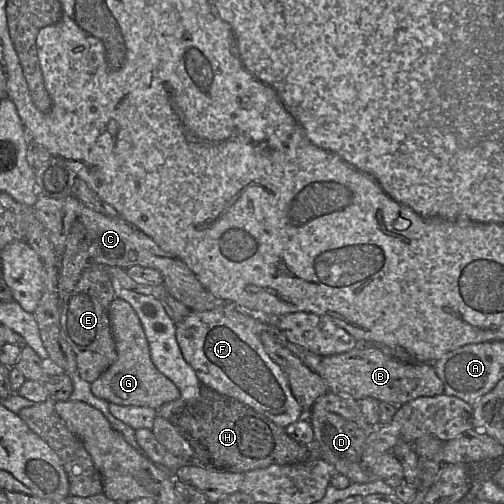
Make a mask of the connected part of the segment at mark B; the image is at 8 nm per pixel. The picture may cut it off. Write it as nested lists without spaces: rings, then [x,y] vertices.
[[[358,345],[345,353],[322,357],[317,374],[325,381],[328,392],[354,400],[370,397],[379,402],[401,406],[419,397],[444,394],[444,385],[433,365],[434,363],[403,363],[380,349]]]

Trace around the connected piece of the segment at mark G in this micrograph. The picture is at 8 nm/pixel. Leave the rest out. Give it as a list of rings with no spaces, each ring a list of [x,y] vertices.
[[[117,297],[109,306],[109,318],[117,358],[98,379],[90,384],[92,394],[109,404],[149,407],[155,410],[163,404],[179,399],[178,388],[152,363],[146,334],[133,307],[127,301]]]

